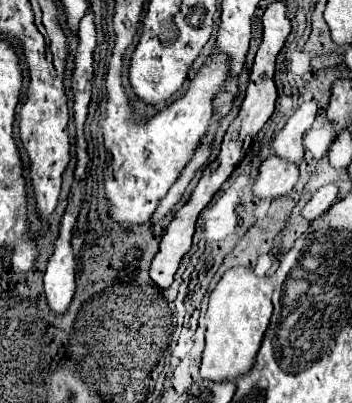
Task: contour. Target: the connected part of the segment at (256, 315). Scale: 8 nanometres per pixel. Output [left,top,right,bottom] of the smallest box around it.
[201,267,273,381]

